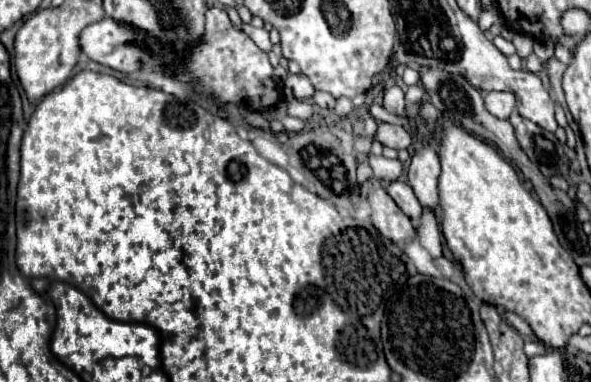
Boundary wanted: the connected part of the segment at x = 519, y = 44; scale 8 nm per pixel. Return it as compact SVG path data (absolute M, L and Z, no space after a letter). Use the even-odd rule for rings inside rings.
M515 35L513 37L513 45L517 49L517 55L521 59L527 59L531 55L531 51L533 51L533 37L529 37L529 35Z

